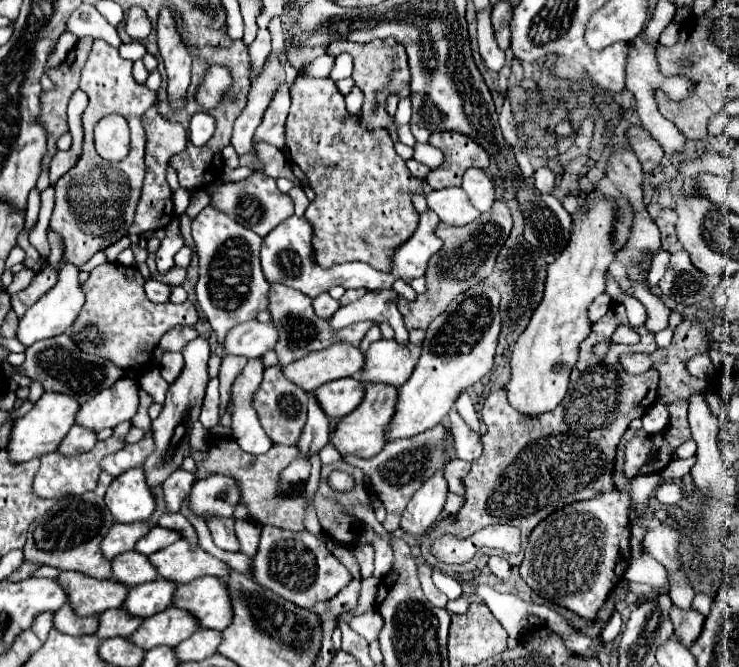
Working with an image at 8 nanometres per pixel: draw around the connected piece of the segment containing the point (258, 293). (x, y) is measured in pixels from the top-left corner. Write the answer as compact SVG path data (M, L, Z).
M204 207L192 221L192 237L200 257L196 297L218 337L216 355L224 357L228 355L224 349L228 331L244 321L256 319L256 315L268 307L268 283L264 281L258 257L262 237L212 207Z

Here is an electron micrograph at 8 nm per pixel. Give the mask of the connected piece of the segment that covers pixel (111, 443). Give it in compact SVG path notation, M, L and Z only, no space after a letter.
M124 421L124 425L118 425L112 433L112 437L104 439L104 441L98 441L96 447L84 455L78 455L78 457L64 457L60 455L58 451L54 453L46 453L42 455L42 465L40 465L40 471L34 479L34 491L44 497L44 499L52 499L52 497L62 497L66 493L74 493L74 495L82 495L86 491L92 491L96 489L96 483L98 483L98 475L100 475L100 461L102 457L110 455L110 453L116 453L120 451L124 445L126 445L126 435L130 431L130 421Z

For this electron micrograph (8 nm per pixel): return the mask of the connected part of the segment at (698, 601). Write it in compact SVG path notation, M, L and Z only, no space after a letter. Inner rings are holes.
M696 595L694 597L694 605L692 605L698 613L702 613L704 617L708 617L708 613L710 613L710 607L712 607L712 599L710 597L706 597L706 595Z

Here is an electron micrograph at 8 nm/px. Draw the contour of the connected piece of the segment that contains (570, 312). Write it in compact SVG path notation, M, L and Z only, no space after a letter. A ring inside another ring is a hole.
M592 187L584 197L580 209L572 215L570 241L560 257L552 265L548 265L544 299L532 315L524 333L518 337L512 351L512 375L506 389L510 405L518 411L540 415L552 411L564 399L570 367L578 359L578 345L590 333L588 307L600 293L604 293L608 265L618 255L614 233L622 213L624 207L614 195L594 195ZM556 363L562 363L562 371L554 371Z

